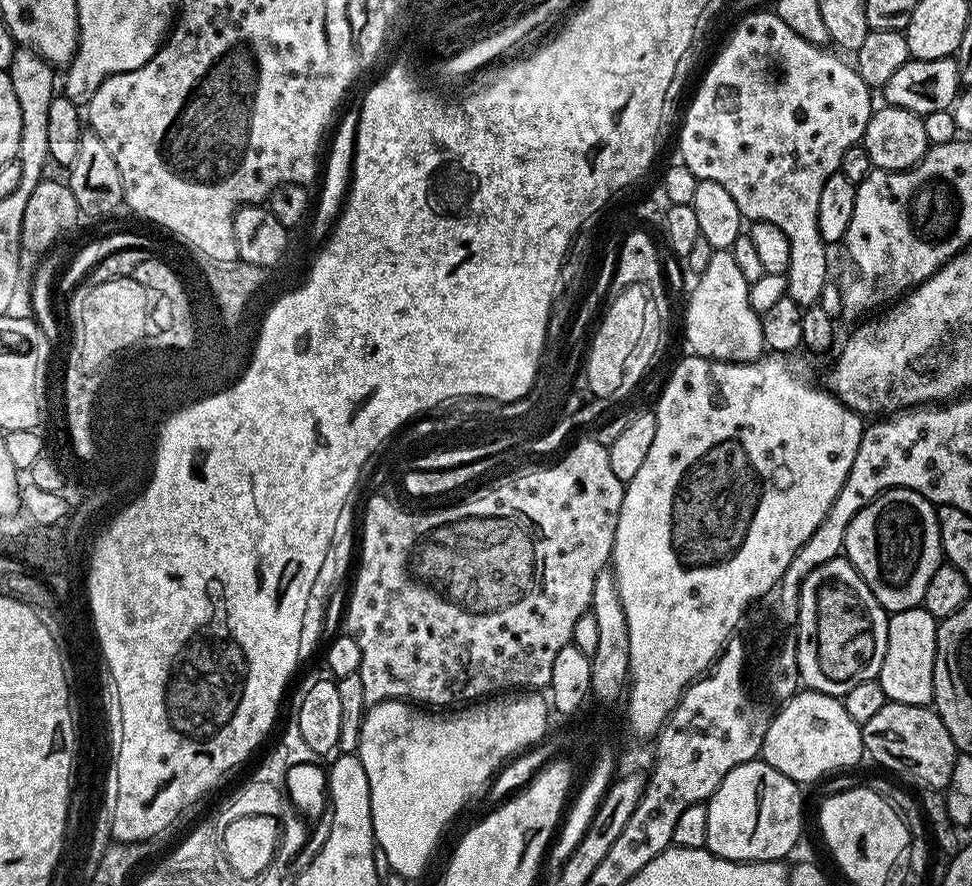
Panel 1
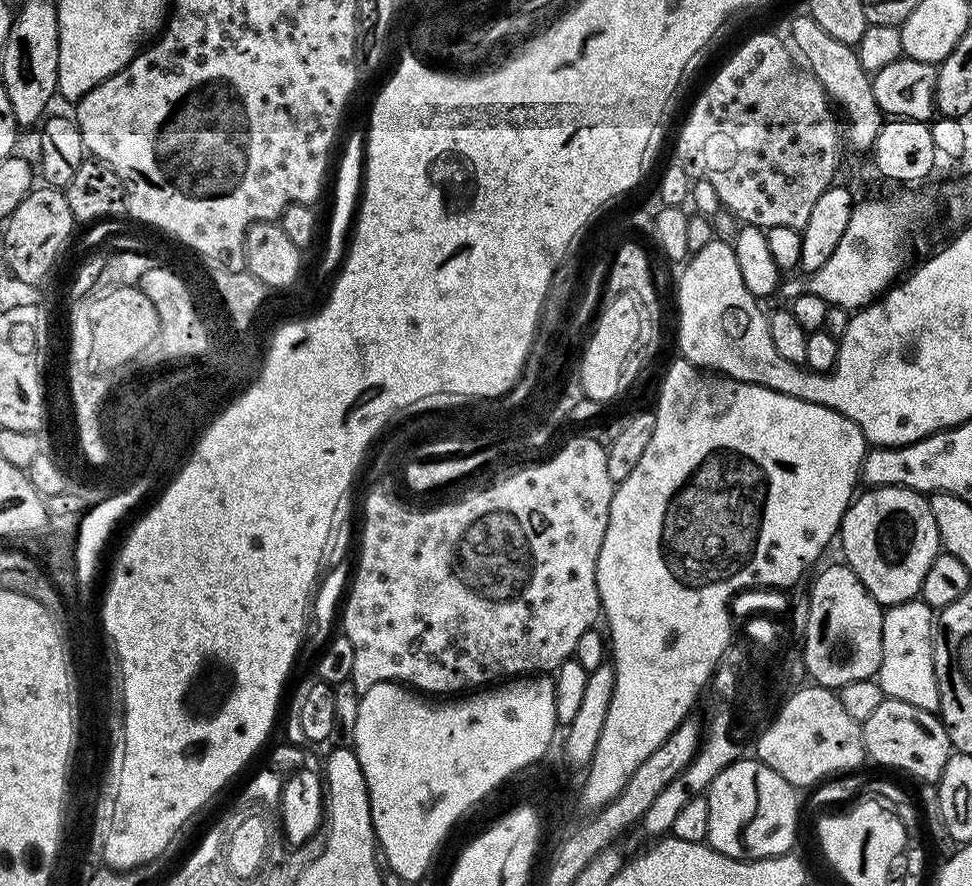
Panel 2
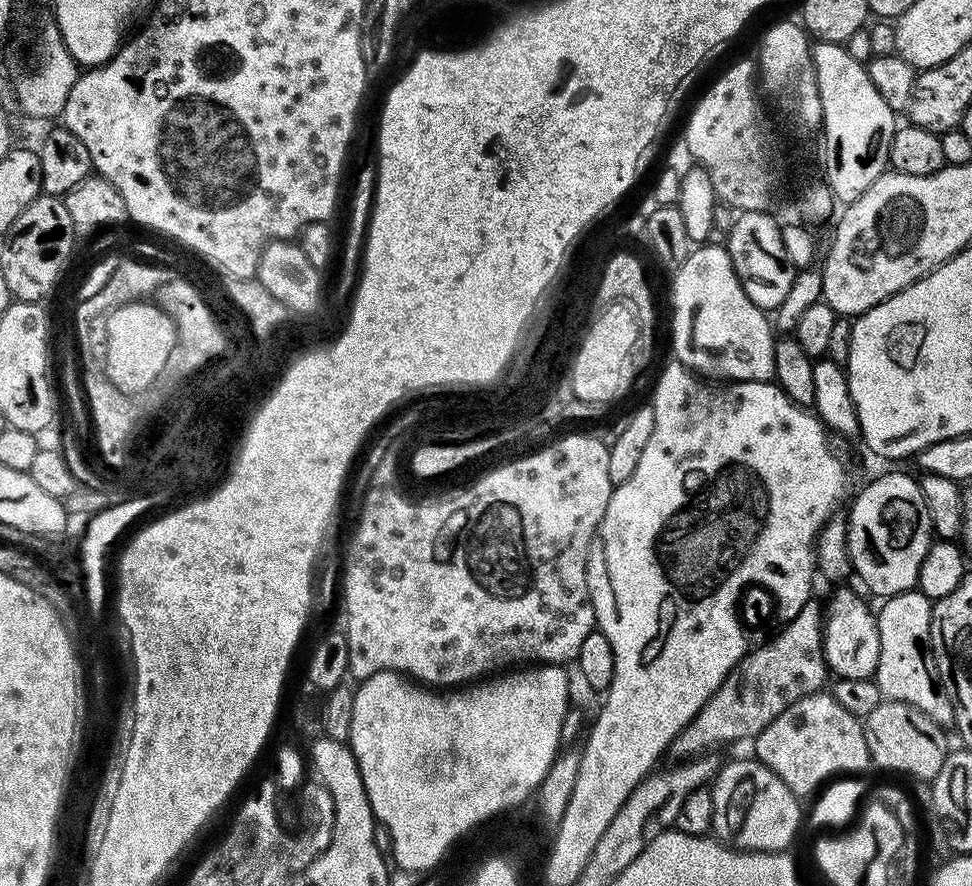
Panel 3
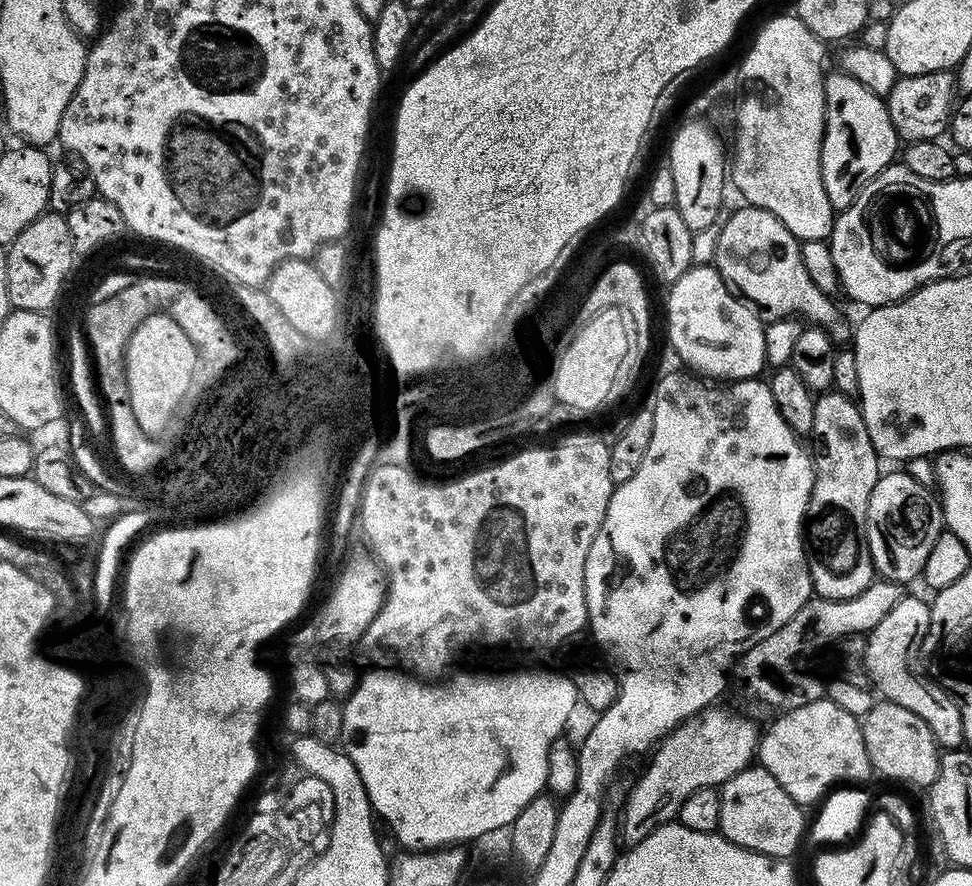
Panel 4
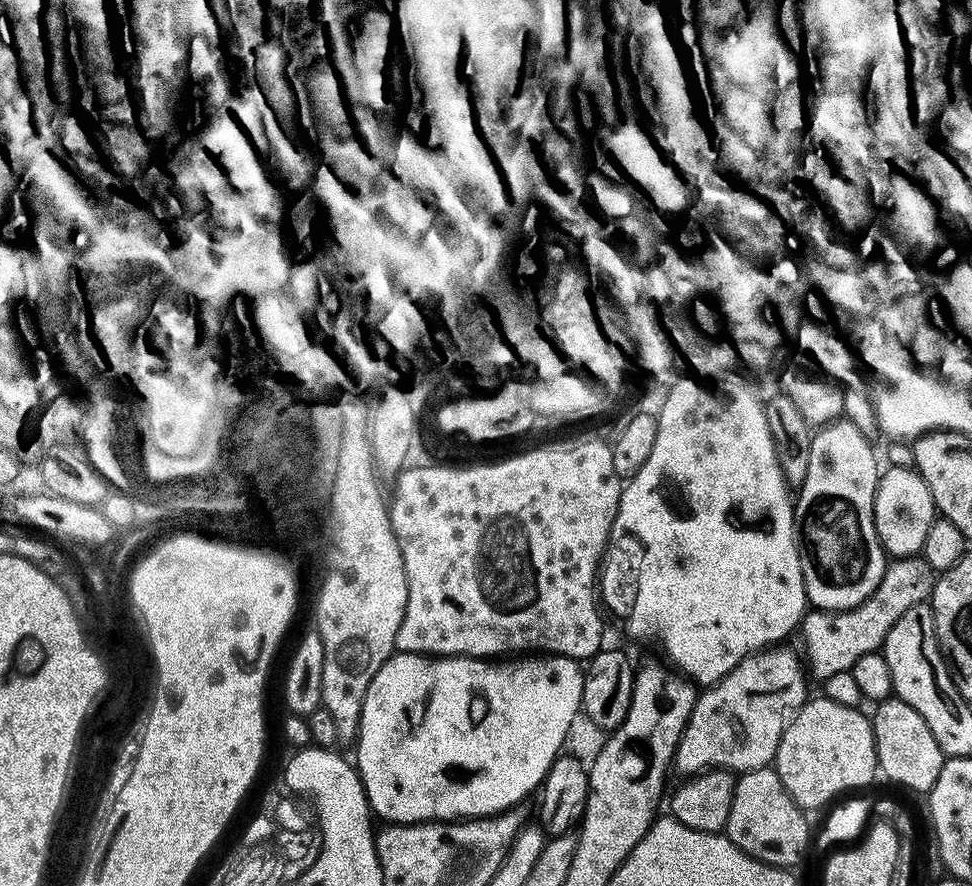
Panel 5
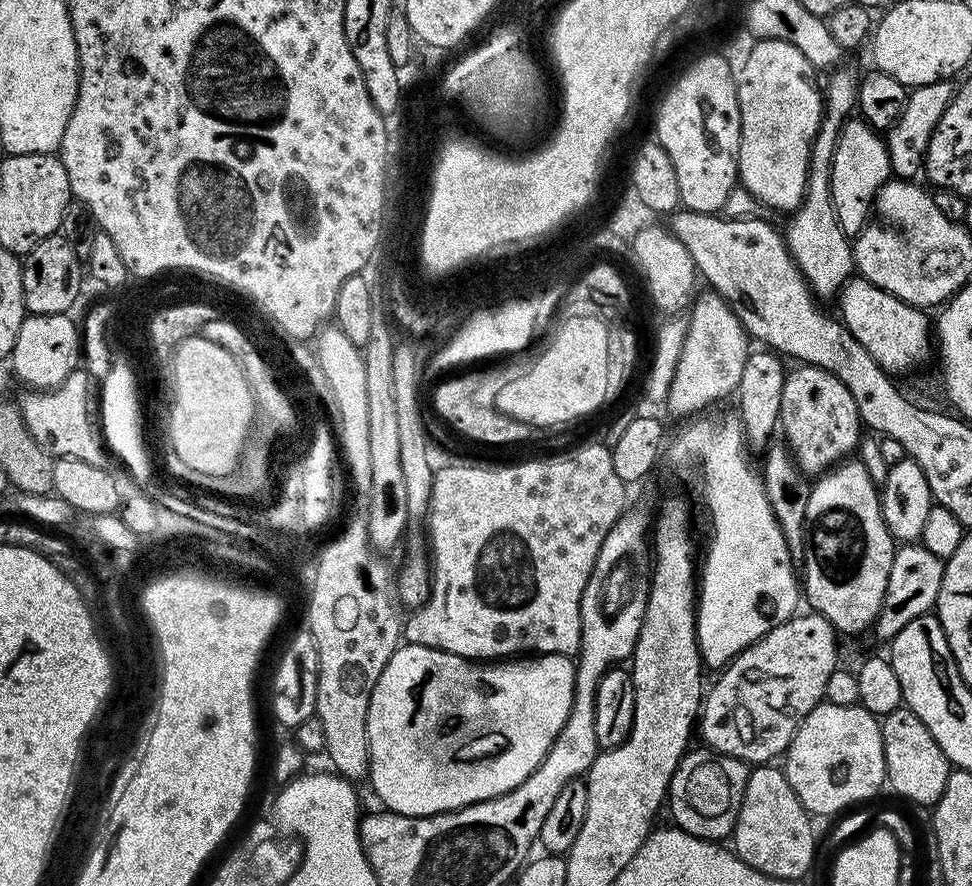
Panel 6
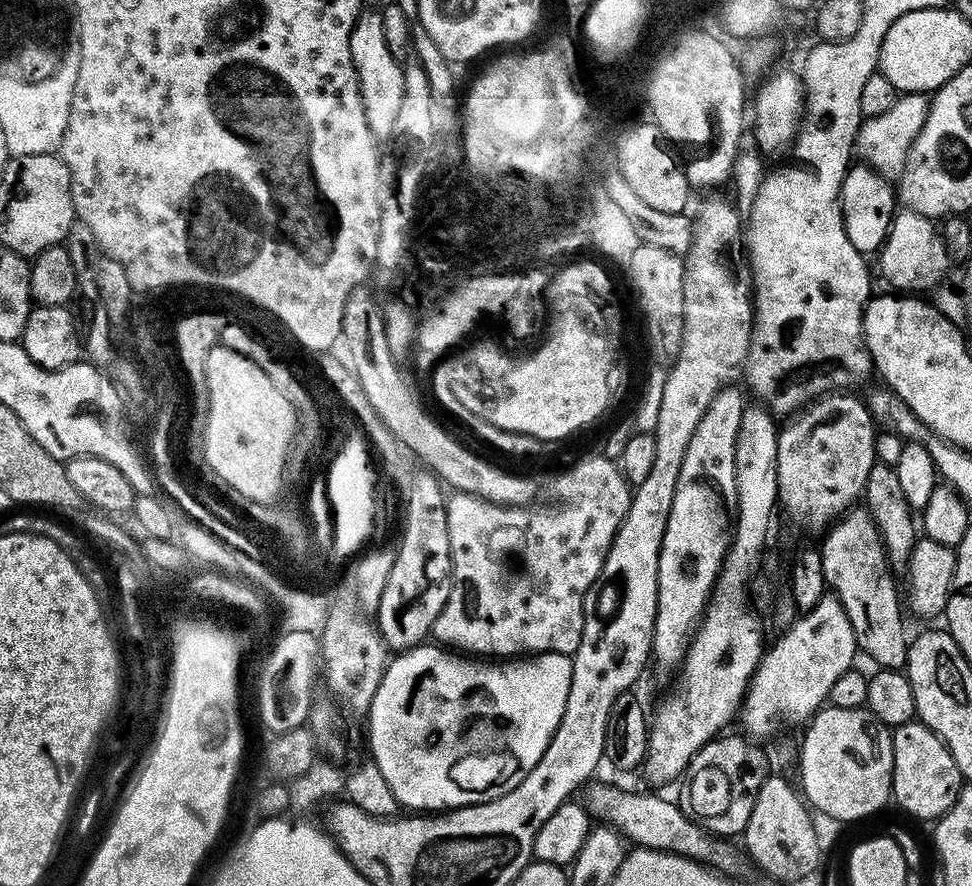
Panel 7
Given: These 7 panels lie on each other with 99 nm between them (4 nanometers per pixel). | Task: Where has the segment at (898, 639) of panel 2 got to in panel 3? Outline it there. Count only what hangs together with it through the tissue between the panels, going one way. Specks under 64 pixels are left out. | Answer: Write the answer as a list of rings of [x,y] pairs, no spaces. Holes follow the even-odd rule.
[[[913,590],[889,596],[881,604],[884,605],[880,612],[878,608],[876,622],[880,631],[880,653],[874,677],[881,697],[914,706],[941,728],[951,729],[954,725],[954,706],[942,686],[932,653],[930,622],[933,601],[927,600],[920,591]]]

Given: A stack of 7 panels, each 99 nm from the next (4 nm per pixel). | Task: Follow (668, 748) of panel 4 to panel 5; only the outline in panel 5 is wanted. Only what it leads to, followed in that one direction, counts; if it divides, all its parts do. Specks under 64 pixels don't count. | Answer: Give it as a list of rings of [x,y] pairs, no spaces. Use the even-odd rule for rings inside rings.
[[[772,646],[747,658],[734,670],[730,670],[716,684],[705,687],[697,695],[696,705],[684,727],[682,738],[676,747],[675,771],[699,774],[705,770],[731,770],[736,774],[753,772],[755,768],[767,768],[776,759],[778,742],[790,717],[799,712],[809,699],[808,684],[804,681],[806,668],[785,646]]]

